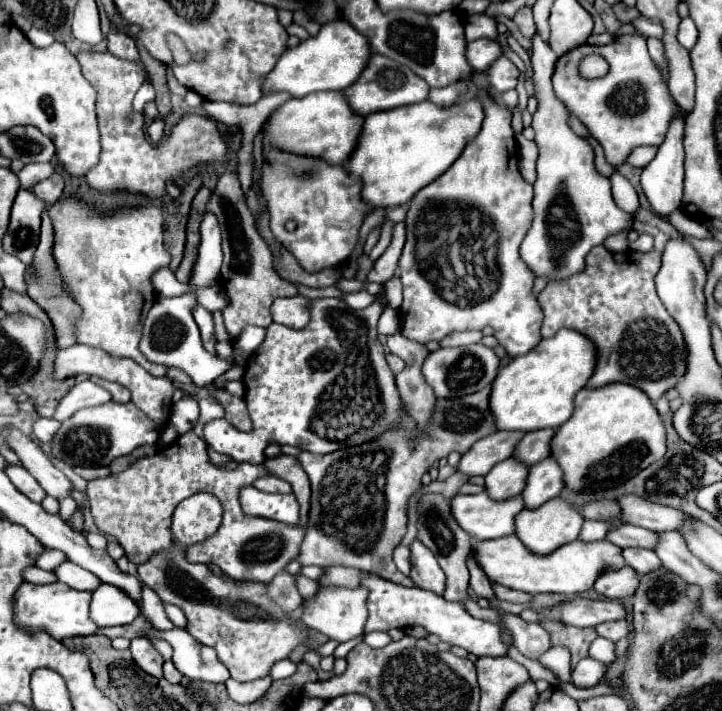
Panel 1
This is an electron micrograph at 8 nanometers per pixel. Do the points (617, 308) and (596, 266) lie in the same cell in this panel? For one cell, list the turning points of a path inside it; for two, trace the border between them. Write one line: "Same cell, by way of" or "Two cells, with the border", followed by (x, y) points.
Same cell, by way of (603, 287)

